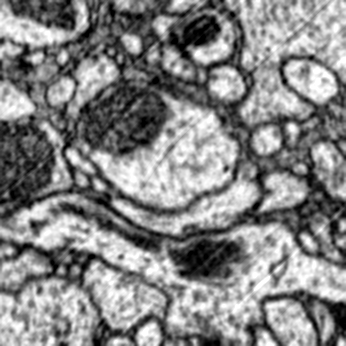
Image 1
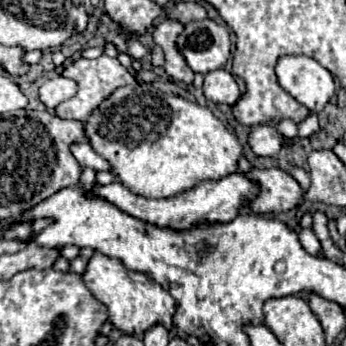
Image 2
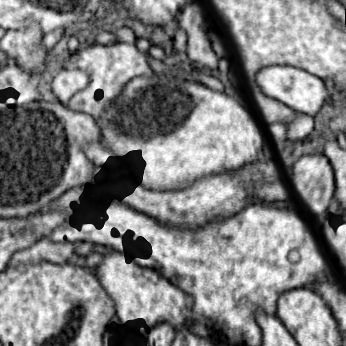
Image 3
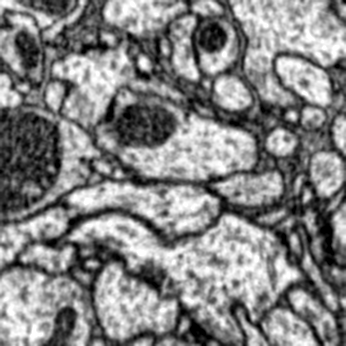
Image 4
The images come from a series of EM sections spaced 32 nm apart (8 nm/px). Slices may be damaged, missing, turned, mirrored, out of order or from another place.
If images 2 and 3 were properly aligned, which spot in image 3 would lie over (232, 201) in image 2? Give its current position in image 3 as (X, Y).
(247, 190)

